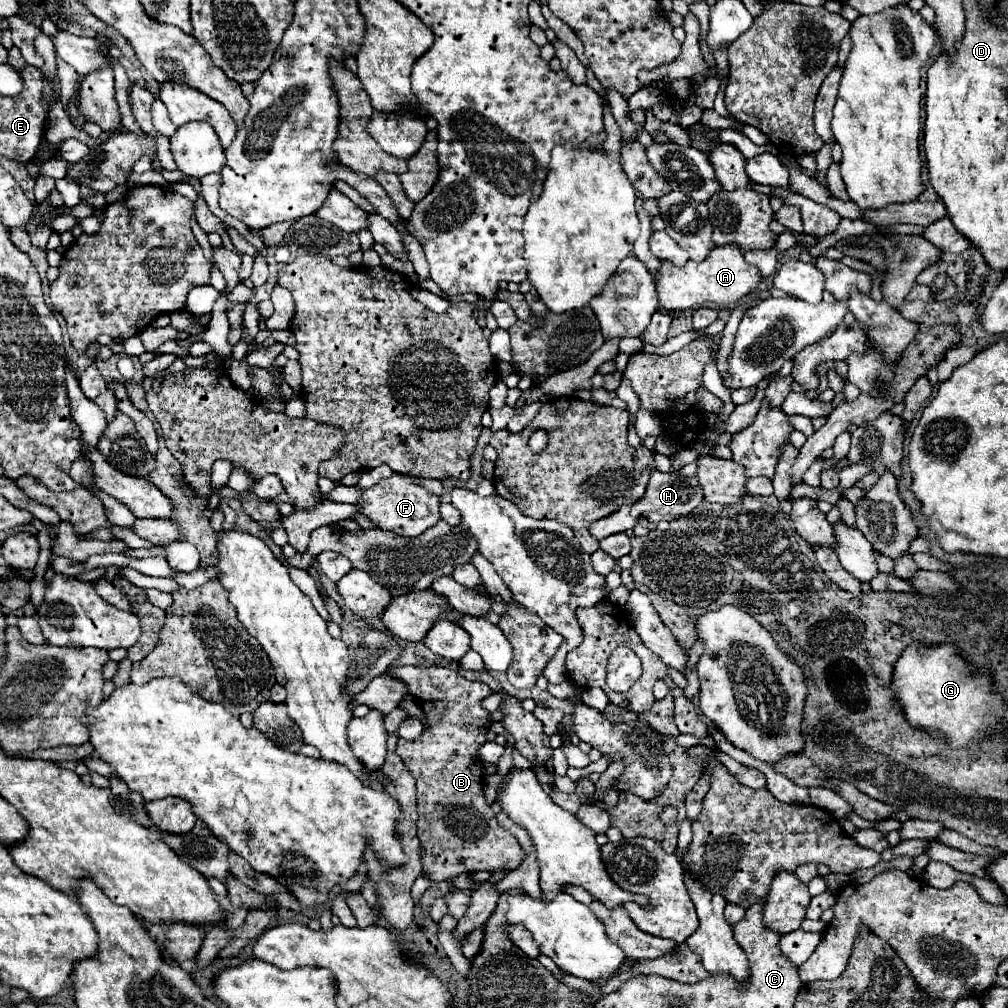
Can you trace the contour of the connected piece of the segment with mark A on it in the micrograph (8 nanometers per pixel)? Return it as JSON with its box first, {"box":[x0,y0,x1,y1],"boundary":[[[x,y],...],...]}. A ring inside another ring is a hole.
{"box":[657,244,763,312],"boundary":[[[735,244],[717,246],[709,254],[705,262],[687,262],[683,268],[675,268],[669,262],[661,262],[659,280],[657,280],[657,296],[659,310],[665,312],[695,312],[705,306],[727,308],[729,304],[739,302],[741,298],[757,292],[759,282],[763,280],[759,268],[747,264],[743,260],[743,252]]]}

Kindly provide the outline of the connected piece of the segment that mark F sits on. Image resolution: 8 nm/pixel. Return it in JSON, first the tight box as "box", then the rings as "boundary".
{"box":[357,474,441,538],"boundary":[[[393,474],[391,478],[377,482],[375,486],[367,488],[361,494],[361,498],[357,500],[357,508],[361,510],[361,514],[365,514],[377,528],[391,530],[391,532],[395,532],[399,536],[407,536],[407,538],[419,536],[421,532],[433,528],[441,520],[439,504],[441,502],[435,494],[421,488],[413,478],[409,478],[405,474]]]}

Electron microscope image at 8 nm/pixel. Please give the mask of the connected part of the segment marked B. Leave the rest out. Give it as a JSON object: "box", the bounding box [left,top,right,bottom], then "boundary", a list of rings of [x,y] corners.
{"box":[389,666,523,882],"boundary":[[[401,666],[391,670],[389,676],[405,684],[427,720],[417,740],[397,742],[397,754],[417,780],[417,838],[423,846],[423,874],[431,882],[443,882],[465,870],[497,872],[517,868],[523,862],[523,850],[517,838],[499,826],[483,790],[485,776],[479,748],[485,744],[491,714],[483,710],[481,702],[493,690],[485,682],[471,682],[443,666]]]}

